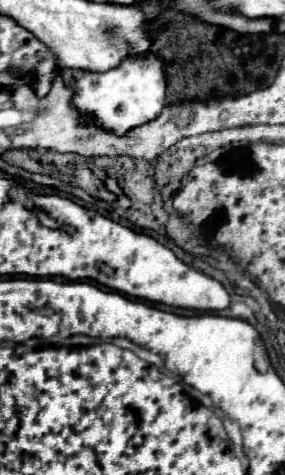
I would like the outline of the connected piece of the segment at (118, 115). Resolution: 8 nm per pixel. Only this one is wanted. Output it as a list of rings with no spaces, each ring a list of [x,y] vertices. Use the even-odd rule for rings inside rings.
[[[154,54],[146,60],[122,60],[114,72],[104,72],[98,76],[92,72],[74,72],[72,76],[72,104],[84,116],[92,116],[94,124],[106,128],[108,132],[122,134],[130,128],[142,126],[154,120],[166,104],[166,74],[162,72],[162,62]]]

